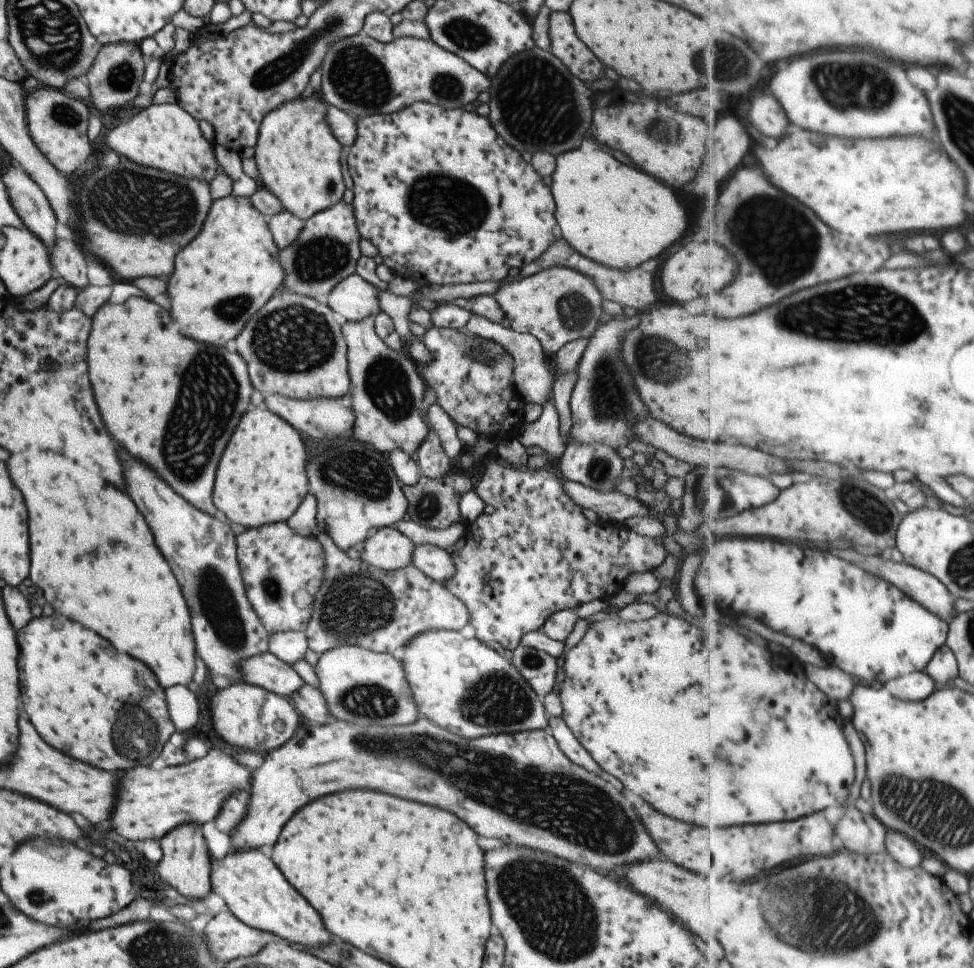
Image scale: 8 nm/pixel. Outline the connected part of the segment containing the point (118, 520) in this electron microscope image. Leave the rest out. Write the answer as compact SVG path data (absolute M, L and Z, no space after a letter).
M35 452L35 454L31 454L31 456L23 456L23 454L13 454L13 453L10 453L10 455L9 455L9 457L8 457L8 458L7 458L7 460L6 460L6 461L5 461L5 462L3 462L3 464L4 464L4 465L5 465L5 468L6 468L6 471L7 471L7 474L9 474L9 478L11 478L11 482L13 482L13 486L15 486L15 488L17 488L17 490L19 490L19 492L21 492L21 496L23 496L23 500L25 500L25 506L27 506L27 528L29 528L29 550L31 550L31 570L29 570L29 578L31 578L31 582L33 582L33 584L35 584L35 586L37 586L37 588L39 588L39 590L41 590L41 592L43 592L43 596L45 596L45 600L47 600L47 604L51 604L51 606L53 606L53 610L55 610L55 612L57 612L57 614L63 614L63 616L67 616L67 618L69 618L69 620L73 620L73 622L77 622L77 624L81 624L81 626L85 626L85 628L91 628L91 630L93 630L93 632L97 632L97 634L99 634L99 636L101 636L101 638L105 638L105 640L107 640L107 642L109 642L109 644L111 644L111 646L113 646L113 650L117 650L117 652L125 652L125 654L129 654L129 656L133 656L133 658L137 658L137 660L141 660L141 662L143 662L143 664L147 664L147 666L149 666L149 668L151 668L151 670L153 670L153 672L155 672L155 676L157 676L157 680L159 680L159 684L163 684L163 686L165 686L165 684L175 684L175 682L183 682L183 684L187 684L187 682L189 682L189 678L191 678L191 672L193 672L193 636L191 636L191 628L189 628L189 616L187 616L187 614L189 614L189 610L187 610L187 608L185 608L185 602L183 602L183 598L181 598L181 596L179 596L179 586L177 586L177 582L175 582L175 578L173 578L173 574L171 574L171 570L169 570L169 566L167 566L167 562L165 562L165 560L163 560L163 558L161 558L161 554L159 554L159 550L157 550L157 546L155 546L155 542L153 542L153 536L151 536L151 532L149 532L149 528L147 528L147 524L145 524L145 520L143 520L143 518L141 518L141 514L139 514L139 512L137 512L137 508L135 508L135 506L133 506L133 502L131 502L131 500L129 500L129 498L127 498L127 494L125 494L125 483L124 483L124 480L123 480L123 476L122 476L122 474L121 474L121 467L120 467L120 463L119 463L119 462L118 462L118 458L117 458L117 464L119 464L119 478L121 478L121 484L119 484L119 486L115 486L115 484L109 484L109 482L105 482L105 480L103 480L103 468L99 468L99 466L97 466L97 464L95 464L95 462L93 462L93 460L91 460L91 458L83 458L83 460L79 460L79 458L77 458L77 460L73 460L73 458L67 458L67 456L61 456L61 452L47 452L47 454L49 454L49 456L47 456L47 458L45 458L45 460L39 460L39 464L35 464L35 462L37 462L37 460L33 460L33 458L37 458L37 452Z

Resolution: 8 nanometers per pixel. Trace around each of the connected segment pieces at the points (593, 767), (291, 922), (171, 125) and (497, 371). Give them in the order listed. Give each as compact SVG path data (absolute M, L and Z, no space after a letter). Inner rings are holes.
M547 715L548 724L547 730L556 740L557 746L561 752L576 765L582 766L594 775L598 775L601 768L591 758L591 755L586 751L586 748L579 744L579 741L571 734L567 725L561 717Z
M247 849L244 851L236 851L229 853L221 858L218 862L212 862L210 854L210 885L211 892L216 892L224 900L233 916L237 917L243 924L251 928L268 932L290 945L298 945L311 951L319 951L328 945L331 945L331 934L325 930L325 926L321 926L321 918L319 914L291 888L291 884L283 878L283 874L275 868L275 864L266 858L257 849Z
M177 102L142 108L129 117L129 120L111 128L105 136L105 144L121 154L125 160L186 179L208 184L217 172L212 144L201 135L196 120Z
M435 325L426 328L422 342L431 351L433 362L429 366L417 366L417 372L424 385L435 390L437 402L434 403L437 403L457 426L470 428L478 436L489 437L489 440L517 439L522 430L525 403L511 388L513 359L497 342L470 335L467 332L469 331L465 328L454 329ZM474 351L478 351L485 359L488 359L488 363L474 357L472 355Z

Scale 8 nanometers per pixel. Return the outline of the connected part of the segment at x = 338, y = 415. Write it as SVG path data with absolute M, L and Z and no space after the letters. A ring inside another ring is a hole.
M349 392L339 398L313 397L307 400L269 395L264 397L261 406L267 407L275 416L288 422L298 433L301 432L305 436L319 438L319 440L333 440L333 438L341 438L341 436L345 436L346 439L352 438L354 414Z

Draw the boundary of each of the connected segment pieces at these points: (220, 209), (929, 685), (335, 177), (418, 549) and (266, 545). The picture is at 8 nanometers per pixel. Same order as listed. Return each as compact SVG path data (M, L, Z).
M228 195L211 201L197 236L175 256L175 270L169 278L167 298L171 300L171 316L185 336L224 347L233 340L243 325L282 286L285 271L280 267L279 249L271 236L267 220L247 197Z
M925 671L913 672L909 676L903 676L903 678L897 678L893 682L889 682L889 692L897 698L903 698L903 700L925 700L934 690L937 690L939 686L934 682Z
M317 93L303 98L299 95L293 100L285 101L280 107L270 110L258 126L258 137L254 149L254 161L260 177L258 185L267 187L282 204L283 210L287 209L304 222L316 212L329 208L342 198L343 172L339 165L339 153L342 146L333 136L326 123L328 105Z
M428 544L416 545L411 564L425 576L442 584L455 572L452 554L445 549Z
M275 521L245 528L241 534L234 535L234 539L242 585L261 626L269 634L304 631L309 622L314 596L324 576L324 552L316 537L297 534L285 521Z

